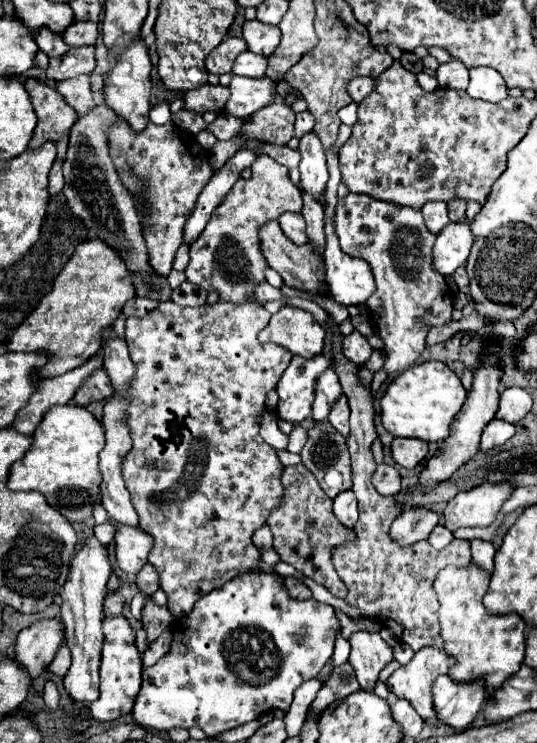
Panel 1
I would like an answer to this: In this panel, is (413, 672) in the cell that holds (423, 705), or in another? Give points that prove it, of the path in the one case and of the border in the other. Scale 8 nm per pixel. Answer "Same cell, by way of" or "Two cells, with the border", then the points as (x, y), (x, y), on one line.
Same cell, by way of (415, 689)

